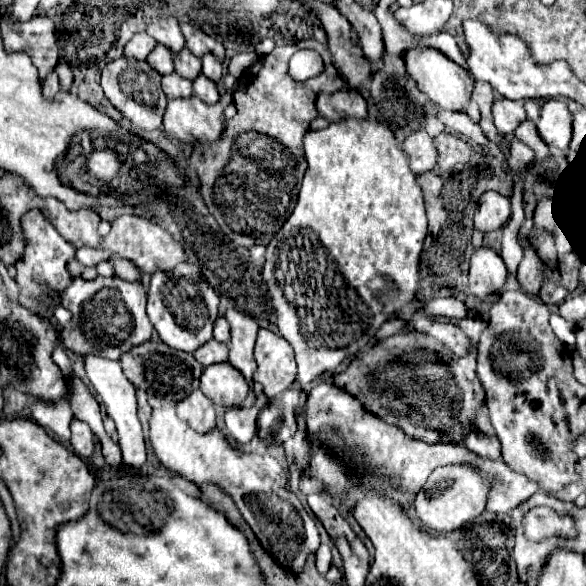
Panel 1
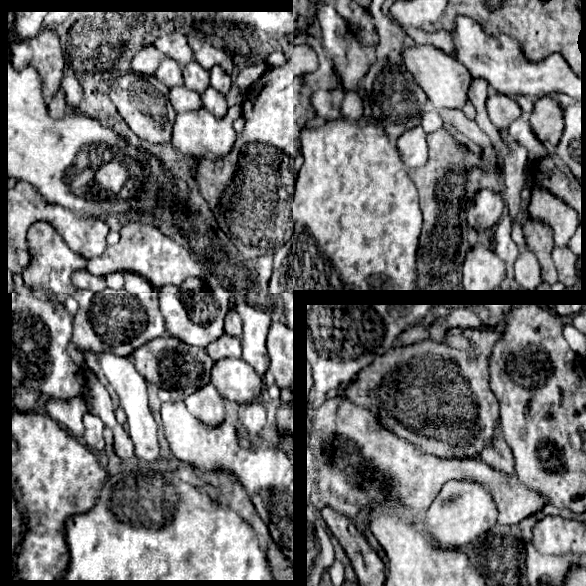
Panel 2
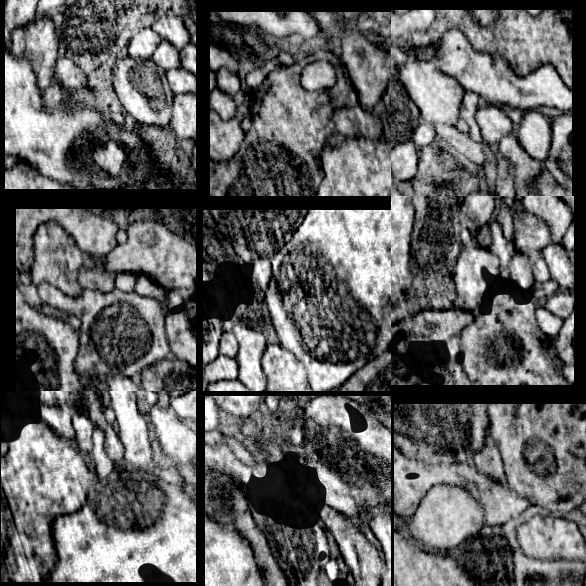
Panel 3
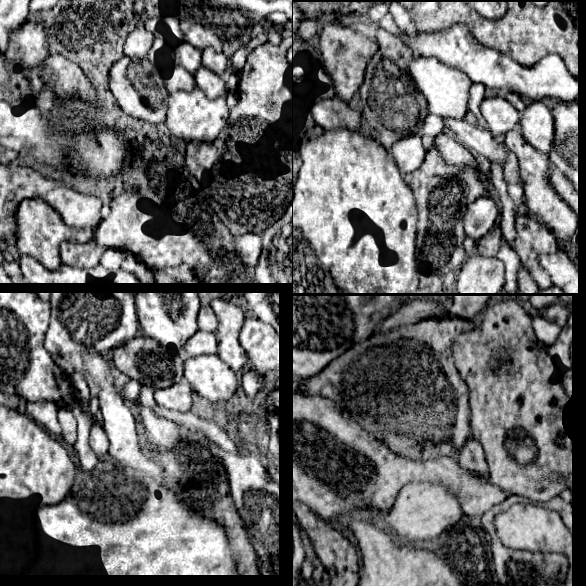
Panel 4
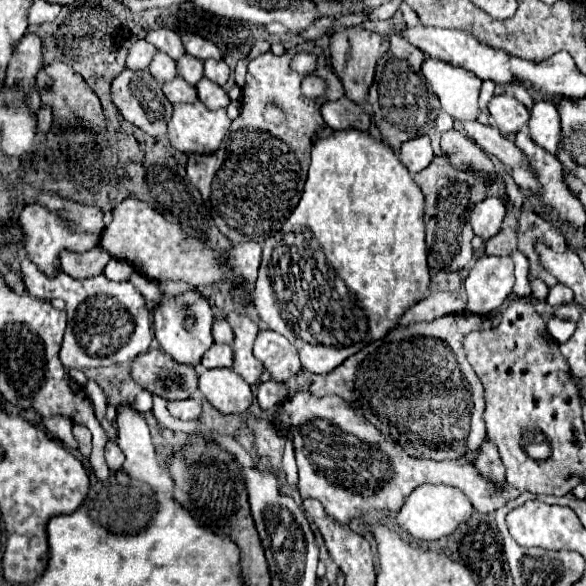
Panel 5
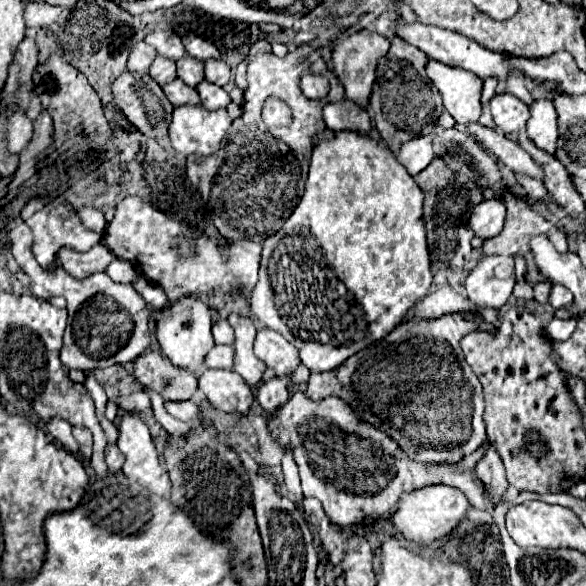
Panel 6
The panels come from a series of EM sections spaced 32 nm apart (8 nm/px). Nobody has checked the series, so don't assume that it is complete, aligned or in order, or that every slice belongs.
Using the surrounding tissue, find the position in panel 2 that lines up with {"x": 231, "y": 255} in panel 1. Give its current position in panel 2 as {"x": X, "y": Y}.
{"x": 239, "y": 267}

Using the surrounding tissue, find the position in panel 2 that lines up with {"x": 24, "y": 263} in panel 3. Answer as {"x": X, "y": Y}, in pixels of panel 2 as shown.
{"x": 16, "y": 262}

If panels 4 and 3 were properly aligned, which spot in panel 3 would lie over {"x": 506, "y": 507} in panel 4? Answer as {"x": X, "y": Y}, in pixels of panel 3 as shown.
{"x": 524, "y": 518}

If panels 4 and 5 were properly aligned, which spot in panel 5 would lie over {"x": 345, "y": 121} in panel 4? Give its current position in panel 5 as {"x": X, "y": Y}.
{"x": 354, "y": 120}

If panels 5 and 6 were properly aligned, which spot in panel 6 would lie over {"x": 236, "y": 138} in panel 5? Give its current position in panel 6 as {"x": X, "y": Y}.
{"x": 236, "y": 138}

